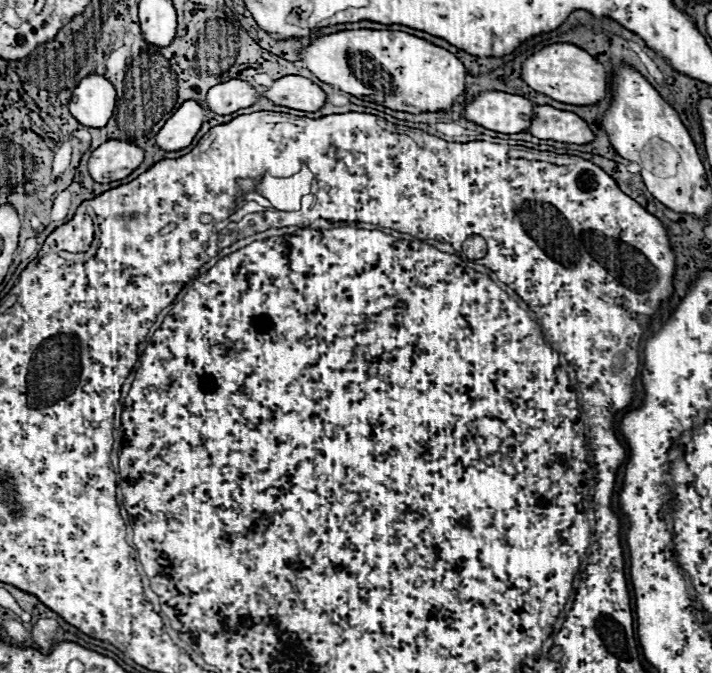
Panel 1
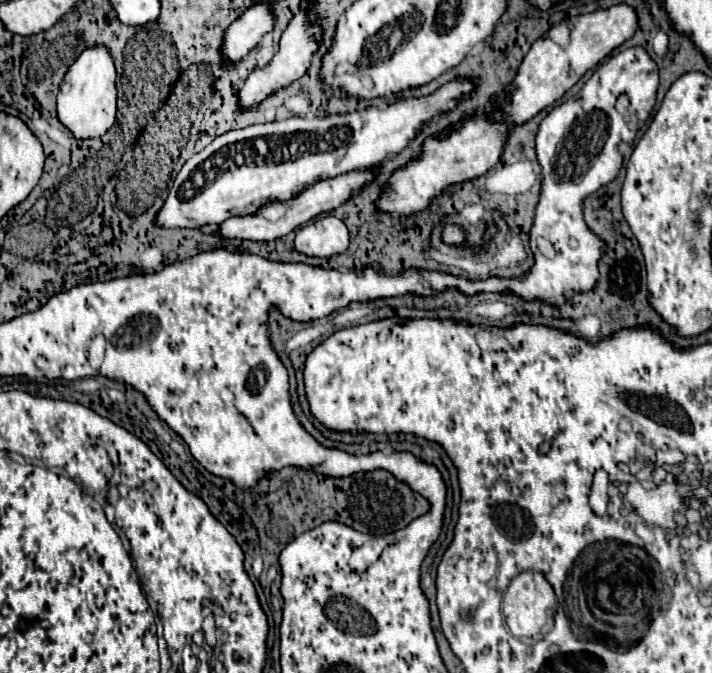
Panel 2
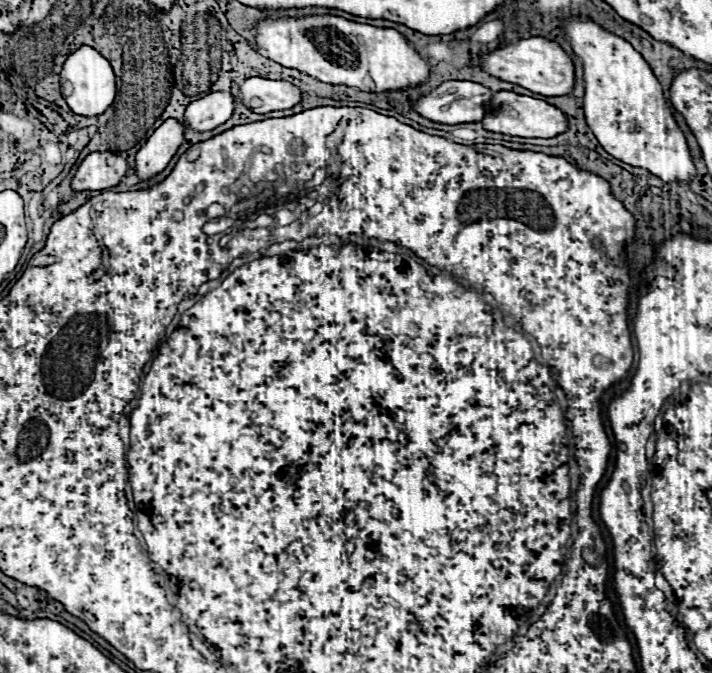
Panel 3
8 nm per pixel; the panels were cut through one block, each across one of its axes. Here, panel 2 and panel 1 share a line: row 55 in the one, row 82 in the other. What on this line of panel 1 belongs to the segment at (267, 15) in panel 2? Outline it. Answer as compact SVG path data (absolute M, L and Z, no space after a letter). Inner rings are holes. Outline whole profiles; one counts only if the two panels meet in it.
M228 80L212 86L206 96L206 108L216 114L232 114L240 108L248 108L256 102L256 90L244 80Z

